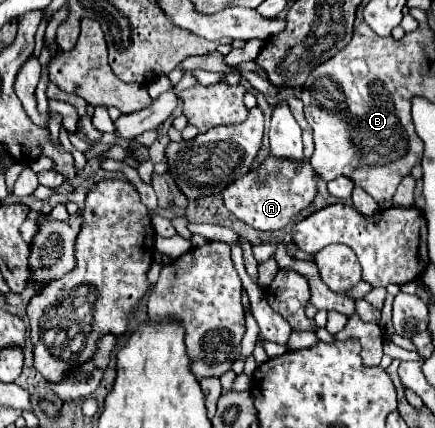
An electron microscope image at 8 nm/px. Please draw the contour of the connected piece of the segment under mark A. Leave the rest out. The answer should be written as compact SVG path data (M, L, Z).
M269 157L269 161L223 189L221 199L225 207L243 223L259 231L277 231L287 227L305 207L309 207L315 197L315 191L317 179L311 171L309 159L303 159L301 163L289 163L287 159Z

